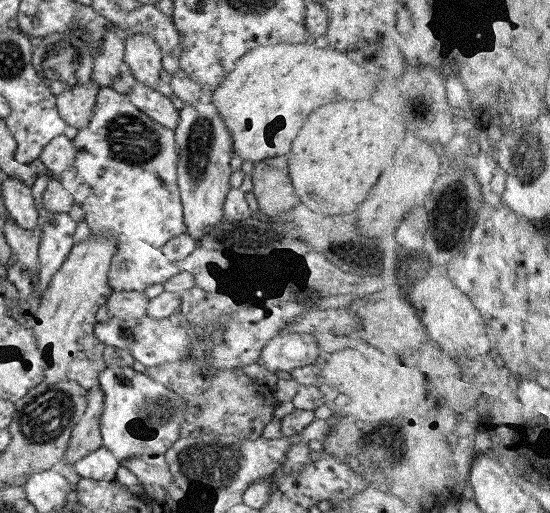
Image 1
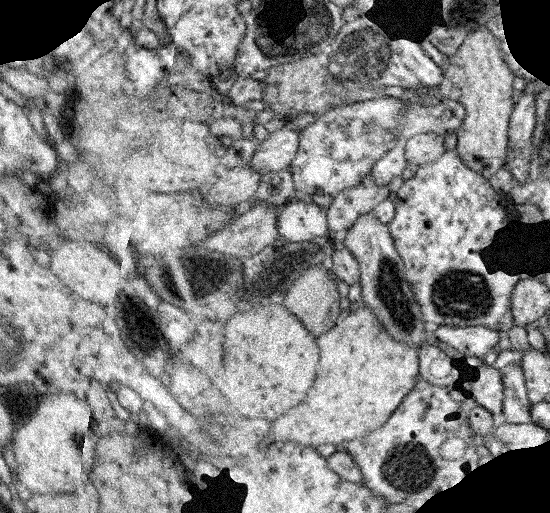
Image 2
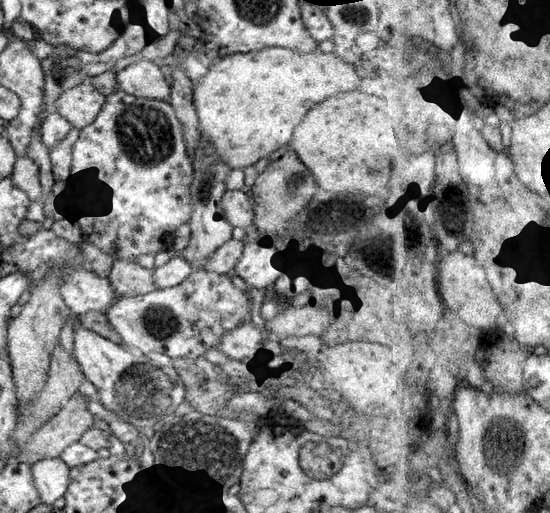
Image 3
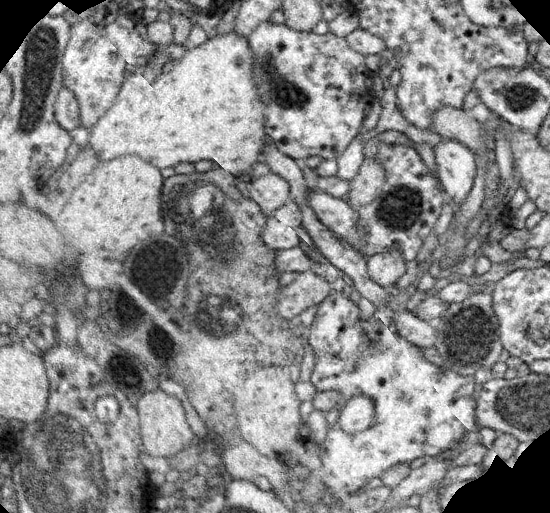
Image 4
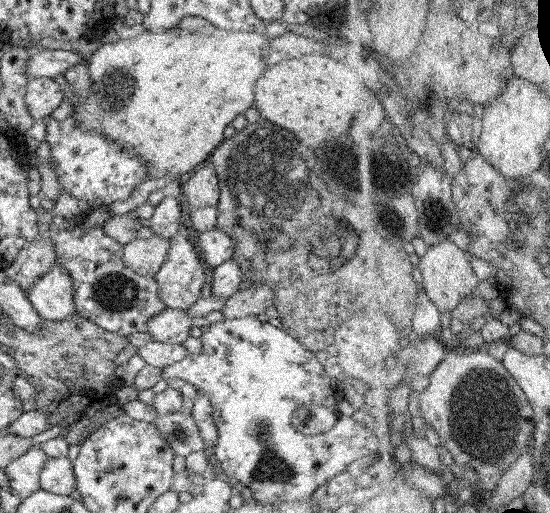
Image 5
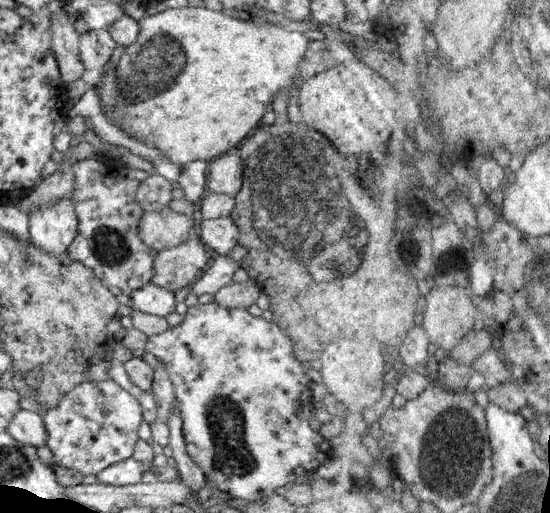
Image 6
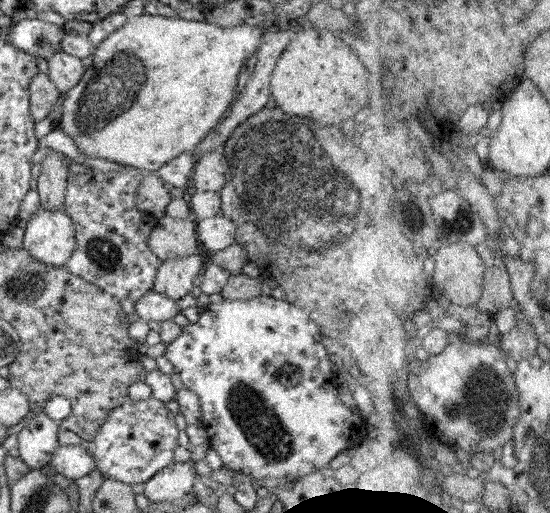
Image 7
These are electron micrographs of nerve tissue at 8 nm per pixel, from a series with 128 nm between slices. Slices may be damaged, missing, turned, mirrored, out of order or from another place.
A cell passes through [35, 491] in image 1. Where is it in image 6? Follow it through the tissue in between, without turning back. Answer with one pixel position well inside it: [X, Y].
[27, 426]

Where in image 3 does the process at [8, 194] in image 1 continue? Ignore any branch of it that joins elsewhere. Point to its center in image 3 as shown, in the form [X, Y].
[0, 155]

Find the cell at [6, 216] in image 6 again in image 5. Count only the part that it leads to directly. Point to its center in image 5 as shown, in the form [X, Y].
[9, 297]

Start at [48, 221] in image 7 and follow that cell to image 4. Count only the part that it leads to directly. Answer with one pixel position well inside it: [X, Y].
[455, 165]

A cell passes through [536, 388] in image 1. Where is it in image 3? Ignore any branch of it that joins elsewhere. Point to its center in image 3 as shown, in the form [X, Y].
[545, 381]

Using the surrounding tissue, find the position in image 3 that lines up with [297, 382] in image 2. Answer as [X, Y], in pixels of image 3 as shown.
[329, 115]

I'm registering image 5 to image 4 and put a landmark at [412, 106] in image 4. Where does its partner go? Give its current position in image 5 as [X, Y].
[41, 241]

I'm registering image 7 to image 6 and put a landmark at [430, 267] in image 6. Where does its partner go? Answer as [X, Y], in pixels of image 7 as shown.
[430, 225]

